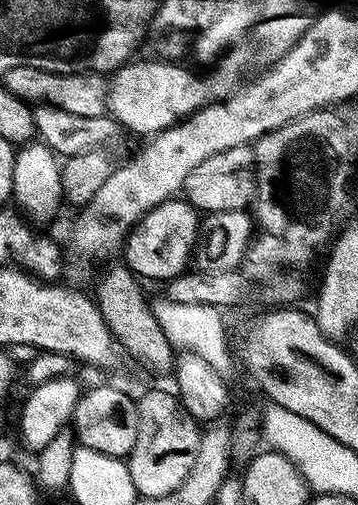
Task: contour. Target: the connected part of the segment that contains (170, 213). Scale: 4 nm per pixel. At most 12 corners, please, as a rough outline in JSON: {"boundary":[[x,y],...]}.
{"boundary":[[160,206],[133,238],[131,264],[162,285],[197,271],[198,217]]}

